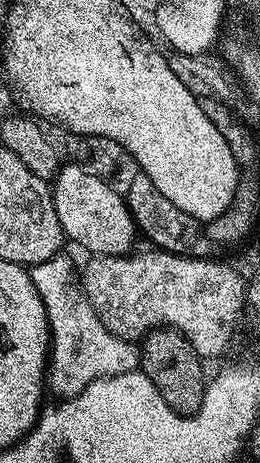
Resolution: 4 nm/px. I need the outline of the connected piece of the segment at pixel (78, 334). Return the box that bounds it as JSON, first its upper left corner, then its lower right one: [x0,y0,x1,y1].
[30,254,140,401]

